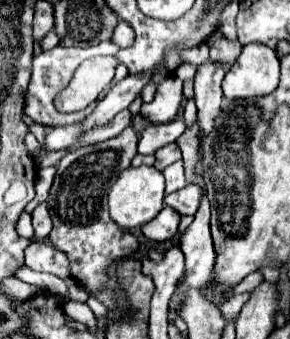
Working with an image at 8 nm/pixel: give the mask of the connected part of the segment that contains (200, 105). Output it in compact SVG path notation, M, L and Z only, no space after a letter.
M207 61L199 65L195 75L195 103L199 111L199 127L205 133L213 129L213 121L223 105L221 81L227 73L227 65L219 61Z

